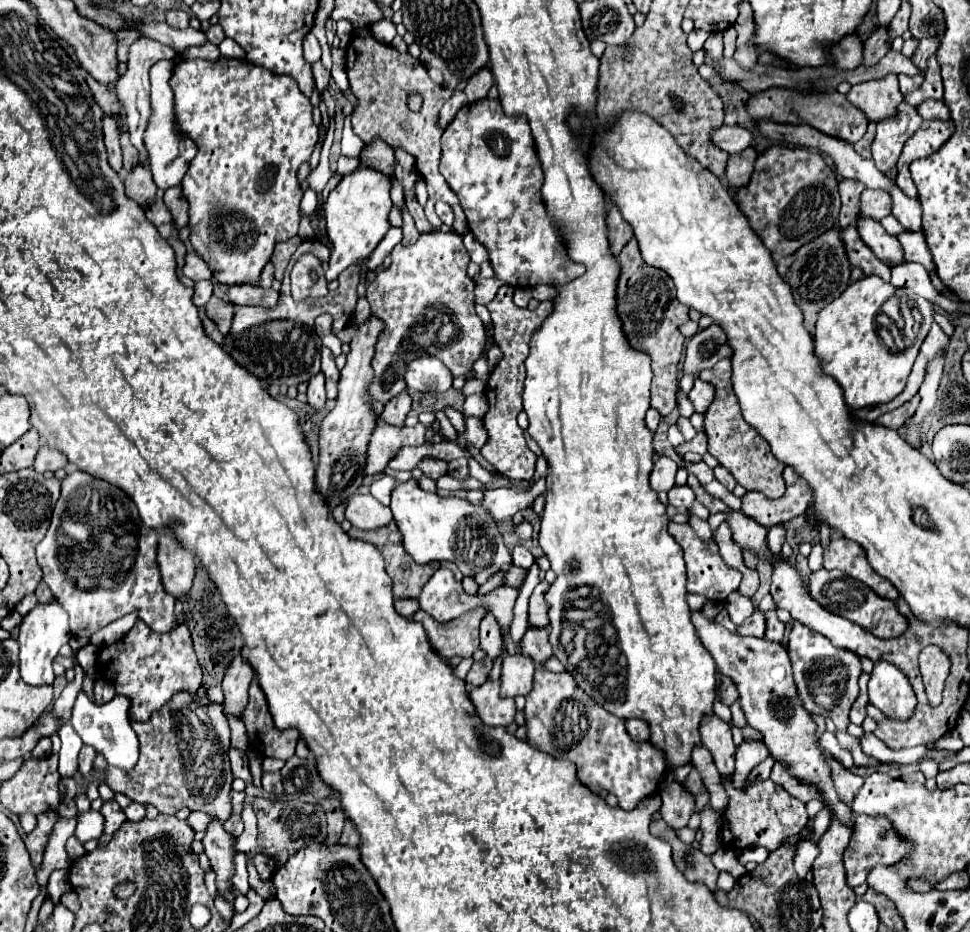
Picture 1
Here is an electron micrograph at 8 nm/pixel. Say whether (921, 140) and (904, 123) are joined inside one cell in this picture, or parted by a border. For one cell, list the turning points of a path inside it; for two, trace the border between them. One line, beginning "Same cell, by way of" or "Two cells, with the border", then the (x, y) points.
Two cells, with the border (895, 181), (898, 176), (896, 163), (901, 155), (903, 146), (919, 130), (924, 121)

